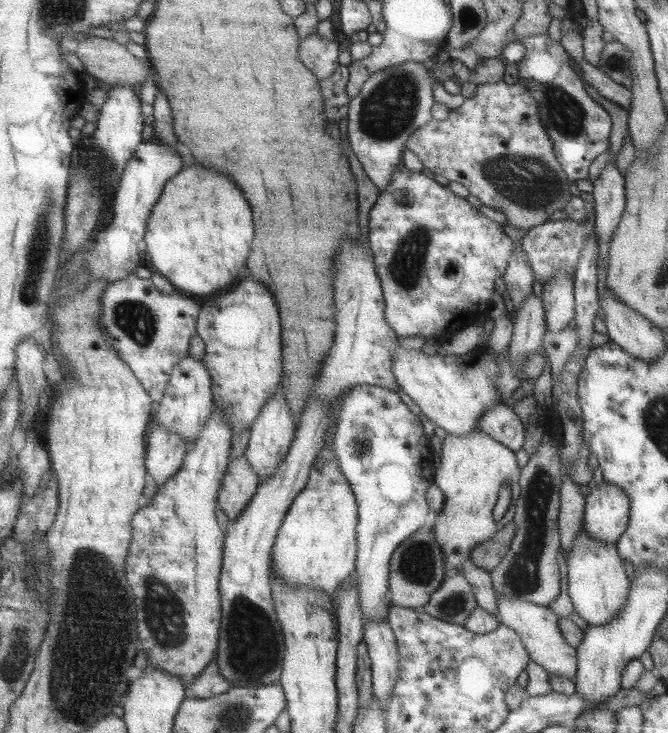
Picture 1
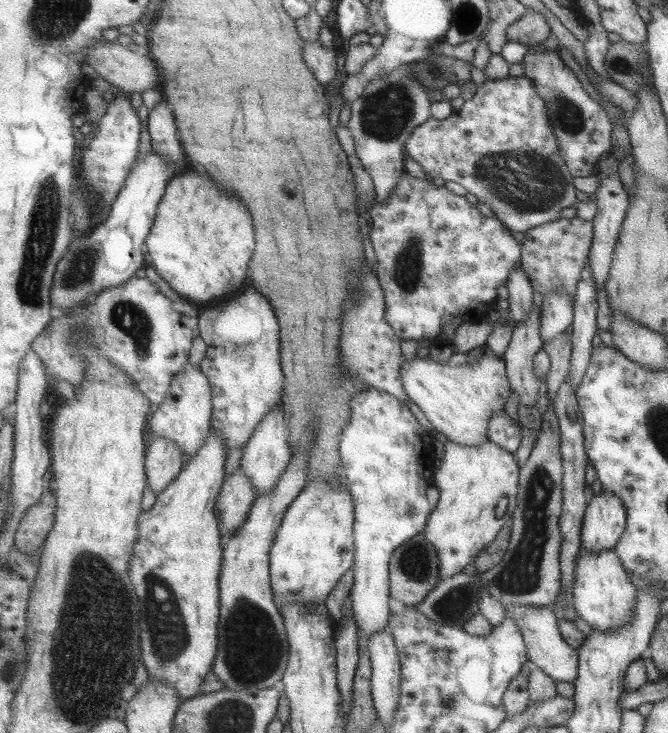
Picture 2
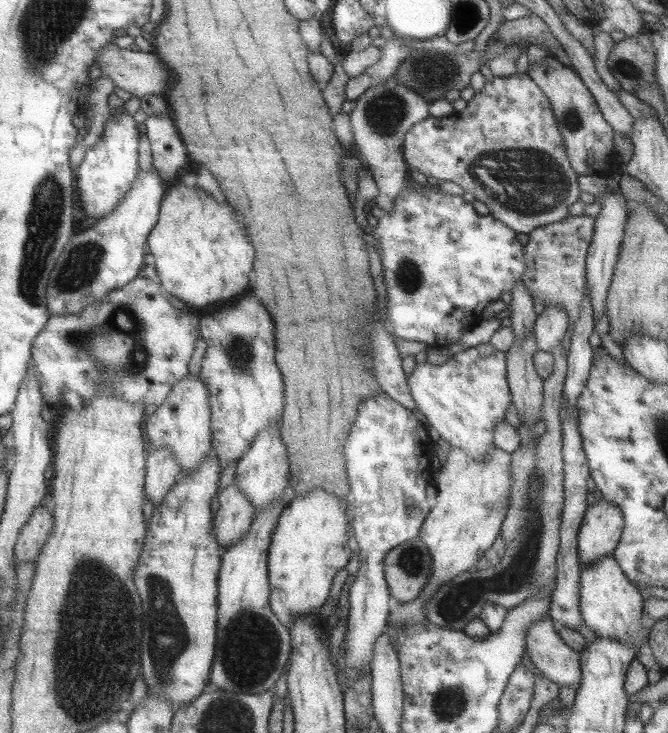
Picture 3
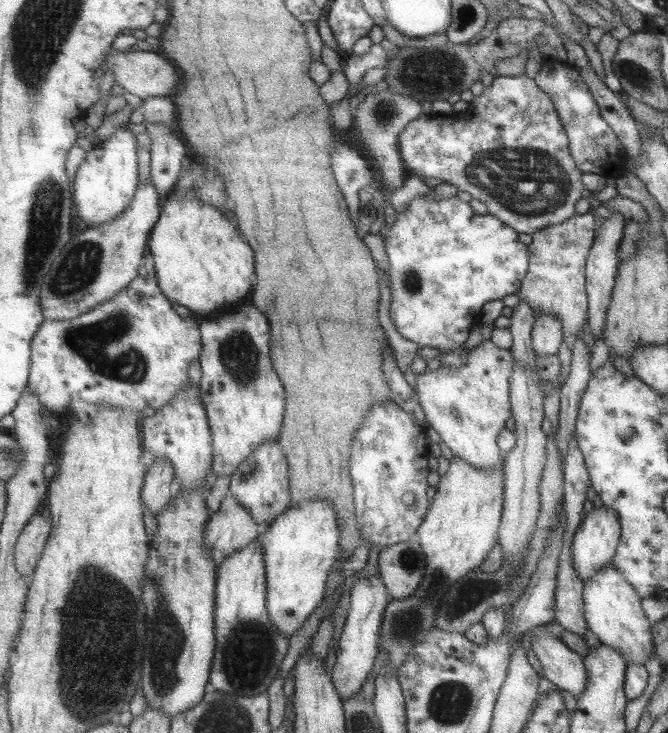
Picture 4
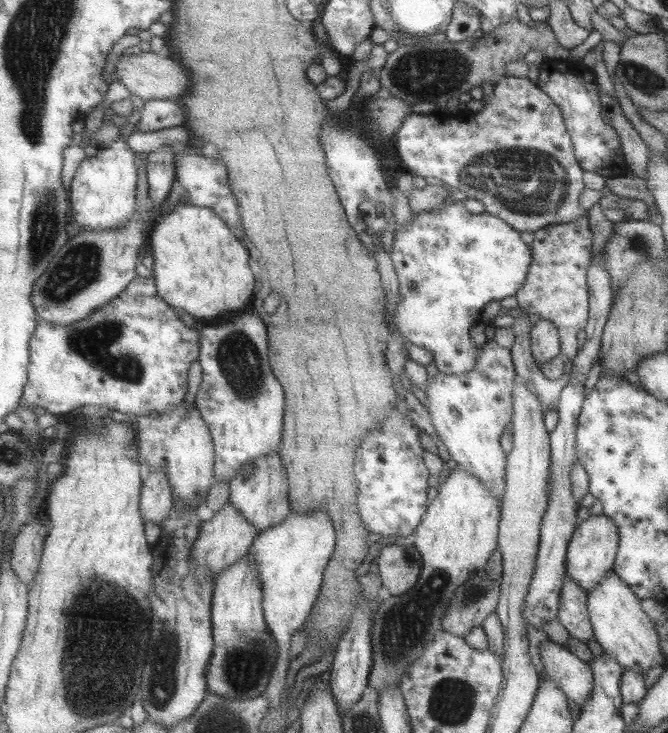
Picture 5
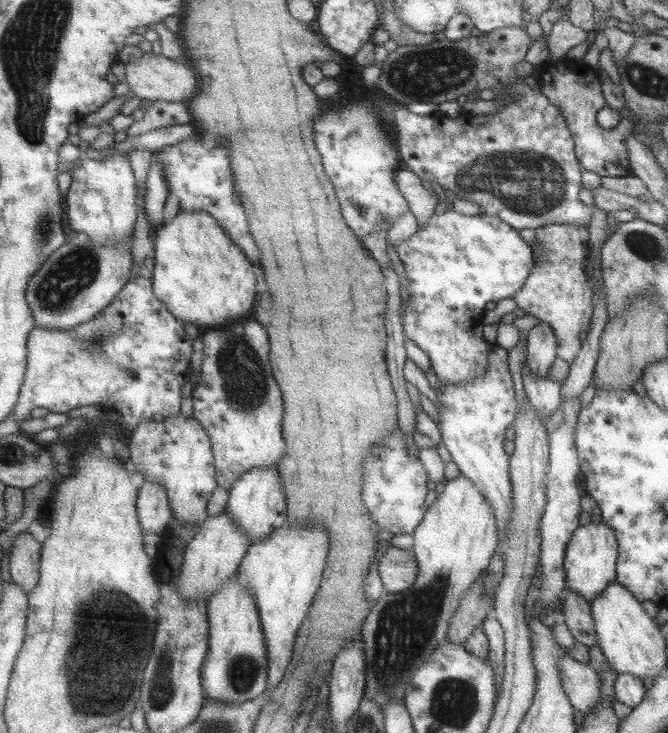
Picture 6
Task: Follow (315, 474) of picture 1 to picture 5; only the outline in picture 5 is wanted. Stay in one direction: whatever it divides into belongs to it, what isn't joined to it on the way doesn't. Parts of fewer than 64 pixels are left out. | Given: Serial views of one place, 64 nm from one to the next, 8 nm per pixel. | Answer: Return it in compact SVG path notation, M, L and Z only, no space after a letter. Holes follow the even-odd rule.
M322 510L306 514L292 512L283 522L259 533L248 550L258 566L259 579L264 592L266 621L278 642L278 657L274 673L265 692L271 709L278 710L291 666L291 640L299 628L308 622L311 611L321 594L326 570L337 546L337 531L332 518Z

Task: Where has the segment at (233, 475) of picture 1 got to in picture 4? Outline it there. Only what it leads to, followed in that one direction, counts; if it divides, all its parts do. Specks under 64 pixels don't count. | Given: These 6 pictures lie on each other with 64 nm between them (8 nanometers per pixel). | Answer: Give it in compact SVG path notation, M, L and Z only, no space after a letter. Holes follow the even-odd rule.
M228 493L221 507L206 524L204 543L214 550L216 570L238 550L246 548L260 536L260 526L251 513Z

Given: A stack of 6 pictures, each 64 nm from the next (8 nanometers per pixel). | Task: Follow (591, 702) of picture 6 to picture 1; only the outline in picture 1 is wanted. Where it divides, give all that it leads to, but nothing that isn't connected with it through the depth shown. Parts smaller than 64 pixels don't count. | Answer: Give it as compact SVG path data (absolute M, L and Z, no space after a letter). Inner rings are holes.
M502 593L498 598L498 620L505 623L515 634L519 636L524 644L528 657L538 664L548 674L563 676L573 679L576 674L576 647L569 646L558 627L558 615L553 613L549 607L537 606L532 602L525 602L518 598L509 600Z

